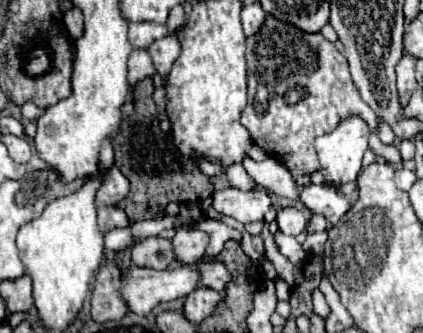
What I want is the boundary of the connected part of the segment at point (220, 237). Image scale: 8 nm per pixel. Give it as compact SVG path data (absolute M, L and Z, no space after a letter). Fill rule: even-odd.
M214 219L184 223L184 225L180 225L180 227L186 227L186 229L200 229L200 231L204 231L204 233L208 233L208 237L210 237L208 249L206 249L206 257L208 257L208 259L214 259L214 257L222 251L224 243L226 243L228 239L236 239L236 241L242 239L242 235L240 235L236 229L224 225L222 221L214 221Z

